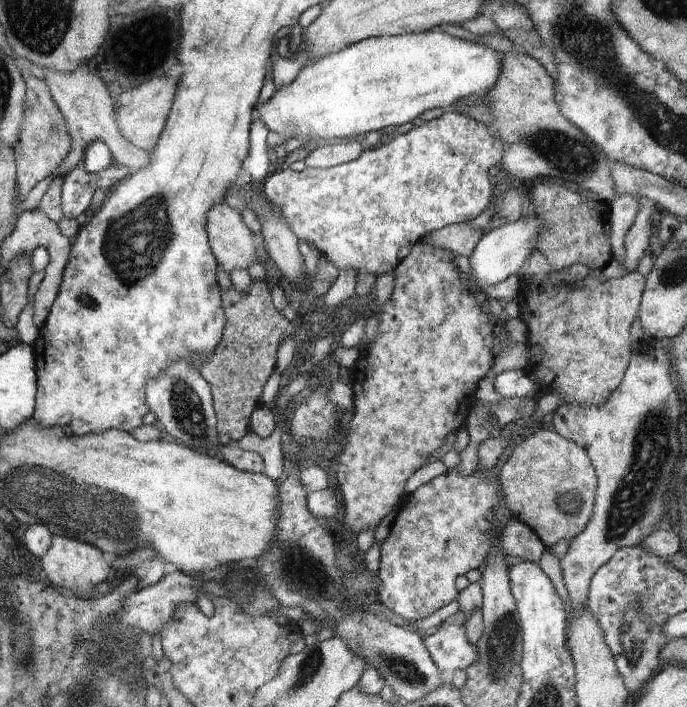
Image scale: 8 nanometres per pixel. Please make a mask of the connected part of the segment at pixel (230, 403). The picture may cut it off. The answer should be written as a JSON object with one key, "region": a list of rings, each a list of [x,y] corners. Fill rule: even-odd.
{"region":[[[266,280],[254,281],[247,291],[239,291],[233,285],[226,292],[221,292],[225,326],[220,342],[207,359],[195,358],[195,368],[202,379],[211,388],[213,408],[217,414],[217,432],[228,434],[232,443],[243,438],[250,432],[252,414],[262,404],[262,393],[268,379],[277,368],[277,352],[285,338],[294,336],[296,323],[289,322],[272,303],[271,285]]]}

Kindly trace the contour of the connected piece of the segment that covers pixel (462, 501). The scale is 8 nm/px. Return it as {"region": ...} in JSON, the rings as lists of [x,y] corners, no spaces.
{"region":[[[455,468],[434,478],[428,484],[418,488],[413,494],[405,495],[401,510],[391,528],[389,536],[382,544],[380,552],[380,570],[377,572],[381,586],[379,600],[393,613],[404,617],[406,622],[415,622],[433,615],[442,607],[450,604],[459,596],[455,581],[470,570],[481,570],[492,543],[498,543],[507,556],[516,556],[522,560],[539,563],[544,551],[538,536],[522,522],[512,518],[501,533],[500,539],[493,538],[491,520],[497,496],[502,491],[495,473],[486,477],[476,472],[463,476]]]}

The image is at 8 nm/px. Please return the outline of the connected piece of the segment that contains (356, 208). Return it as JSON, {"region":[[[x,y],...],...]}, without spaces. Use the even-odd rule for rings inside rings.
{"region":[[[457,110],[446,111],[440,118],[432,120],[418,127],[412,128],[406,134],[394,134],[392,137],[384,138],[383,143],[372,149],[364,150],[363,154],[353,162],[343,163],[328,169],[314,169],[306,167],[302,172],[292,171],[288,166],[285,171],[276,172],[264,182],[264,193],[275,208],[280,210],[290,229],[299,240],[306,240],[313,245],[320,255],[325,255],[338,269],[354,268],[356,273],[368,273],[376,278],[386,272],[394,271],[404,258],[408,257],[411,249],[430,232],[461,223],[470,222],[488,208],[492,196],[492,185],[494,180],[488,176],[488,169],[493,165],[501,163],[503,147],[493,129],[485,128],[481,123],[466,117]]]}

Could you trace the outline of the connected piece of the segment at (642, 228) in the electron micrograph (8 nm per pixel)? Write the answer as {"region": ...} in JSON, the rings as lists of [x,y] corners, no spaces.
{"region":[[[645,197],[637,199],[639,200],[639,212],[625,237],[625,256],[621,262],[626,273],[637,272],[640,260],[651,252],[651,238],[655,231],[652,225],[652,215],[658,209],[657,205]]]}

